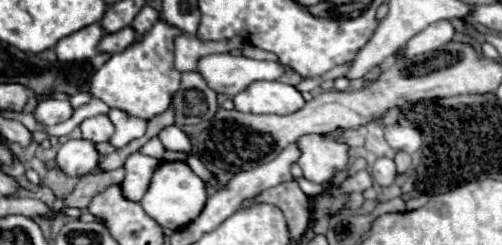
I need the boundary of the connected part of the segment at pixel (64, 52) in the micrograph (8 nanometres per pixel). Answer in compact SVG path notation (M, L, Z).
M96 22L96 24L90 24L66 38L62 38L58 44L56 44L56 54L58 54L58 60L62 62L76 62L76 60L86 60L86 58L92 58L94 56L94 48L98 46L98 42L102 40L106 32L102 30L102 26Z

